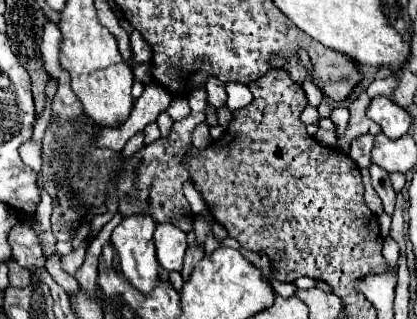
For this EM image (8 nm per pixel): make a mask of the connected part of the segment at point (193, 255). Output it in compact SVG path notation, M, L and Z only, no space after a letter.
M192 245L192 247L186 249L186 255L184 255L184 269L182 269L182 279L184 279L184 281L188 281L190 269L194 269L194 263L198 263L202 257L204 257L204 249L202 249L202 247Z

